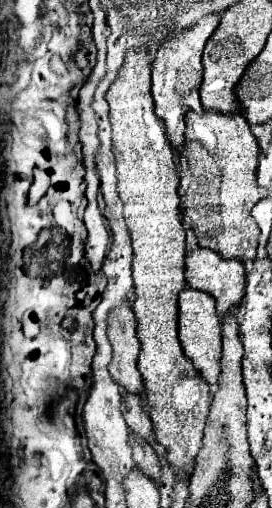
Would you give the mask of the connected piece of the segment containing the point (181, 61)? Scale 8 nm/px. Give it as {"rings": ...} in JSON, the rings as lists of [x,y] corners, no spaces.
{"rings":[[[204,16],[192,30],[186,30],[184,34],[170,38],[166,44],[160,46],[156,60],[152,62],[152,98],[154,98],[154,112],[160,120],[164,120],[166,136],[174,150],[180,150],[184,146],[184,130],[186,130],[186,112],[198,112],[202,114],[202,102],[200,102],[200,84],[202,84],[202,50],[206,40],[214,34],[218,28],[220,16]]]}

